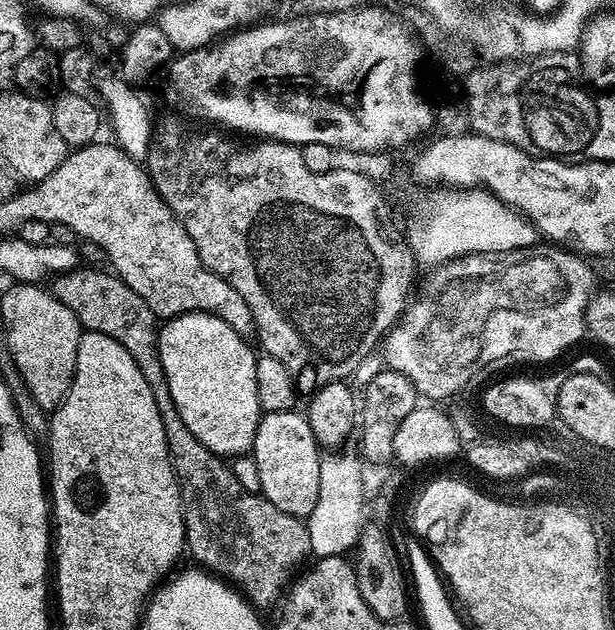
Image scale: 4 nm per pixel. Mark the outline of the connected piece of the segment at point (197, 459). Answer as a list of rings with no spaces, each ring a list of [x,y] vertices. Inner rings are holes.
[[[74,268],[56,275],[52,279],[51,293],[63,304],[67,304],[71,312],[75,312],[85,330],[103,332],[111,336],[111,340],[119,340],[119,344],[123,344],[123,348],[131,352],[135,364],[139,364],[147,384],[151,384],[155,404],[159,404],[163,432],[167,436],[169,457],[173,460],[173,470],[177,473],[177,483],[181,489],[181,510],[185,514],[185,545],[188,557],[193,557],[198,567],[204,568],[208,573],[228,582],[230,586],[240,591],[254,607],[273,605],[276,607],[279,599],[286,593],[287,587],[294,581],[295,575],[306,565],[305,557],[310,557],[311,536],[308,525],[287,512],[279,512],[279,508],[275,508],[275,504],[271,504],[271,500],[267,500],[261,494],[246,494],[243,484],[235,480],[232,465],[222,455],[211,453],[197,439],[195,432],[191,432],[191,428],[183,424],[183,416],[179,416],[175,400],[171,400],[171,388],[167,388],[167,376],[159,360],[157,343],[159,319],[149,305],[125,281],[117,277],[116,273],[108,269],[105,269],[106,271],[81,269]]]

